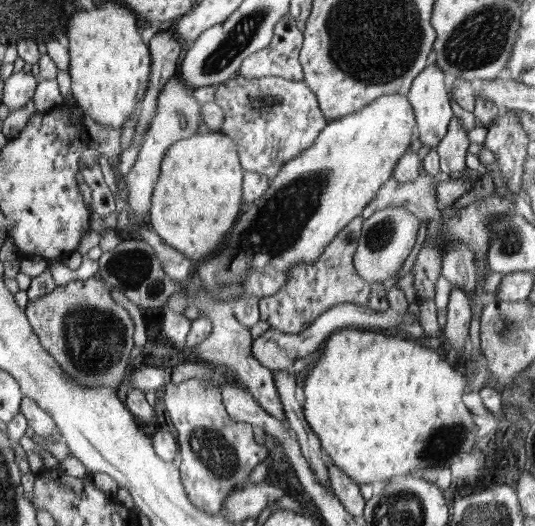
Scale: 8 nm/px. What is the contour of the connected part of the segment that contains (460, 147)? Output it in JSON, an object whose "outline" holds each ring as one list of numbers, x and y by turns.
{"outline":[[459,118,450,121,450,127,444,139,435,148,439,153,441,171,451,176,459,176,466,167,466,151,470,145,468,132]]}

